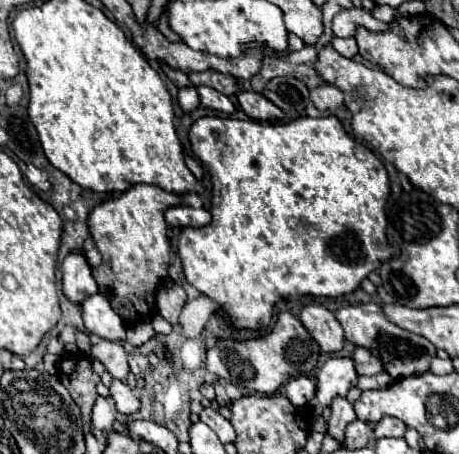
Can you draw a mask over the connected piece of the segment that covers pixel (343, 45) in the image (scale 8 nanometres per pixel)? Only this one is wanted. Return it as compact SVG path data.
M352 36L350 38L334 38L332 46L336 52L340 52L346 58L354 58L358 54L358 46L356 46L356 40Z

